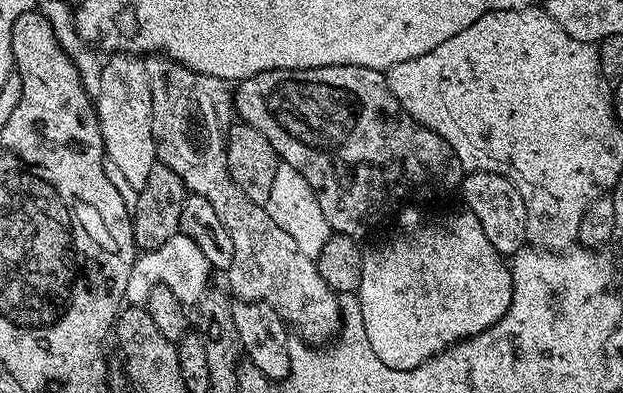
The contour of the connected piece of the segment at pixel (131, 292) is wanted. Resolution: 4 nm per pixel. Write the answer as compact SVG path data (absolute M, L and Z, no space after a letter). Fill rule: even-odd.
M179 231L158 249L142 251L135 256L132 275L128 275L125 300L132 305L145 306L148 295L157 285L163 285L176 295L179 303L194 307L208 292L206 284L210 281L210 273L212 266L208 259L204 259L204 251Z

